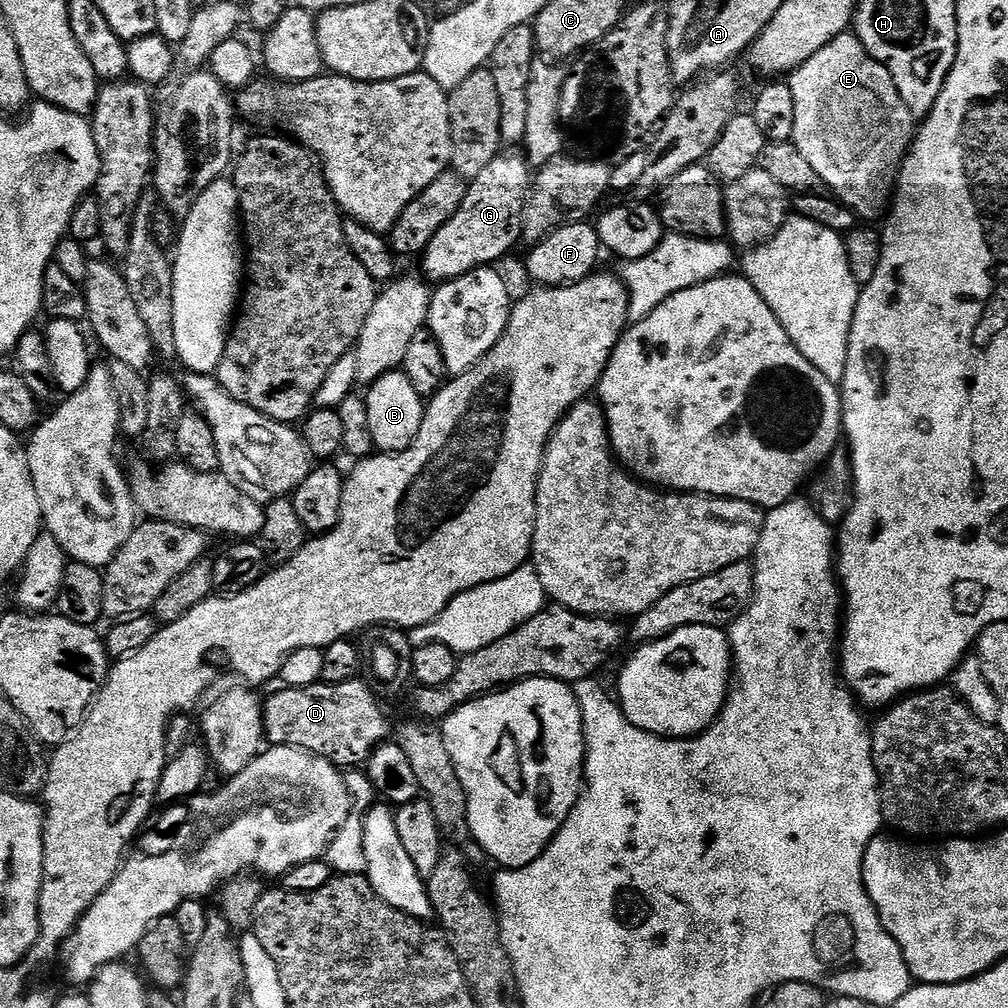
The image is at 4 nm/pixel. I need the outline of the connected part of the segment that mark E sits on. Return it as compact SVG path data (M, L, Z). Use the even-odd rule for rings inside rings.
M855 34L836 36L834 42L822 46L814 58L810 58L791 73L787 81L794 94L794 134L791 141L802 150L802 155L822 178L825 189L836 199L852 209L864 222L876 222L889 211L900 178L900 168L912 147L914 139L914 117L902 102L890 70L882 66L862 46Z

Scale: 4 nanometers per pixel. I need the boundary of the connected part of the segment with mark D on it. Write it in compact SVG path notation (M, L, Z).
M357 678L350 682L342 682L341 684L325 684L317 682L306 686L305 688L281 687L281 692L276 692L272 697L263 701L264 706L264 734L267 743L272 746L290 746L291 748L301 748L307 752L312 752L315 756L326 758L331 764L336 765L341 770L356 770L361 766L367 765L368 759L372 757L372 752L377 746L385 743L389 739L388 736L388 716L384 713L384 708L380 705L380 700L363 684L363 679Z

